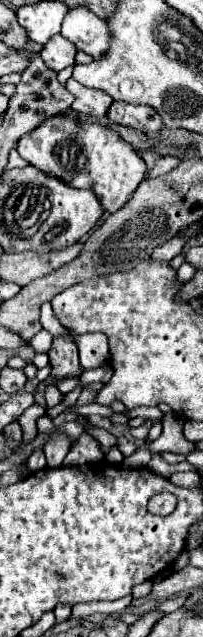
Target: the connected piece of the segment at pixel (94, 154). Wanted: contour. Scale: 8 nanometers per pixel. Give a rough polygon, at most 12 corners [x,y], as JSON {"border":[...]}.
{"border":[[45,120],[17,142],[41,172],[93,190],[109,214],[143,158],[111,128]]}

